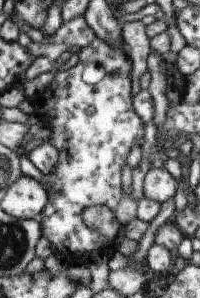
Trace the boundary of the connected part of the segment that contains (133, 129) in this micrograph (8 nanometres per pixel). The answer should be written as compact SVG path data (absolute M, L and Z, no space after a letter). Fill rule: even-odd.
M95 38L95 40L88 44L86 47L81 47L79 56L74 59L72 62L68 62L69 65L62 68L61 72L56 73L54 76L54 80L46 86L44 92L40 92L39 94L34 94L30 99L30 103L34 107L34 113L32 115L32 119L36 121L41 121L43 125L47 126L50 129L50 137L48 142L56 148L57 154L59 158L57 159L57 164L53 167L52 172L48 174L44 174L44 188L47 191L48 203L44 206L42 210L42 220L40 220L41 234L51 245L53 252L63 257L63 255L70 253L74 254L74 256L86 256L89 260L92 252L96 252L96 250L100 251L100 253L104 252L106 248L109 246L109 241L100 233L98 230L89 228L82 219L82 212L86 210L86 208L92 206L104 206L107 207L110 211L115 211L118 206L120 200L123 195L123 187L122 187L122 168L127 164L126 160L130 151L132 150L132 146L134 144L143 145L144 144L144 122L138 117L135 109L133 108L133 96L132 96L132 67L133 63L131 62L131 58L129 53L125 53L119 49L119 46L116 45L113 47L110 43L102 41L100 38Z

